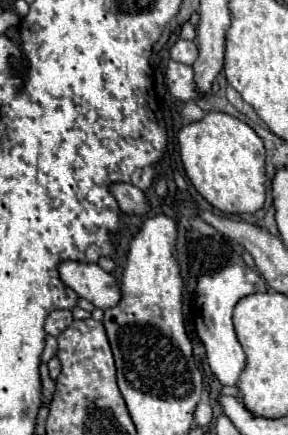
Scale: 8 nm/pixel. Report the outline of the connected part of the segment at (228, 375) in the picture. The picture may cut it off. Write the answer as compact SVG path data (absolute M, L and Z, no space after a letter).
M228 264L222 270L218 270L216 274L198 278L195 300L196 332L206 348L206 360L210 364L210 370L220 380L220 384L234 386L238 380L238 374L246 362L244 350L242 350L242 346L236 338L234 326L232 326L232 310L238 304L238 300L242 300L244 296L250 296L250 294L258 294L258 292L268 292L264 278L256 270L252 270L248 266L240 266L240 264Z

